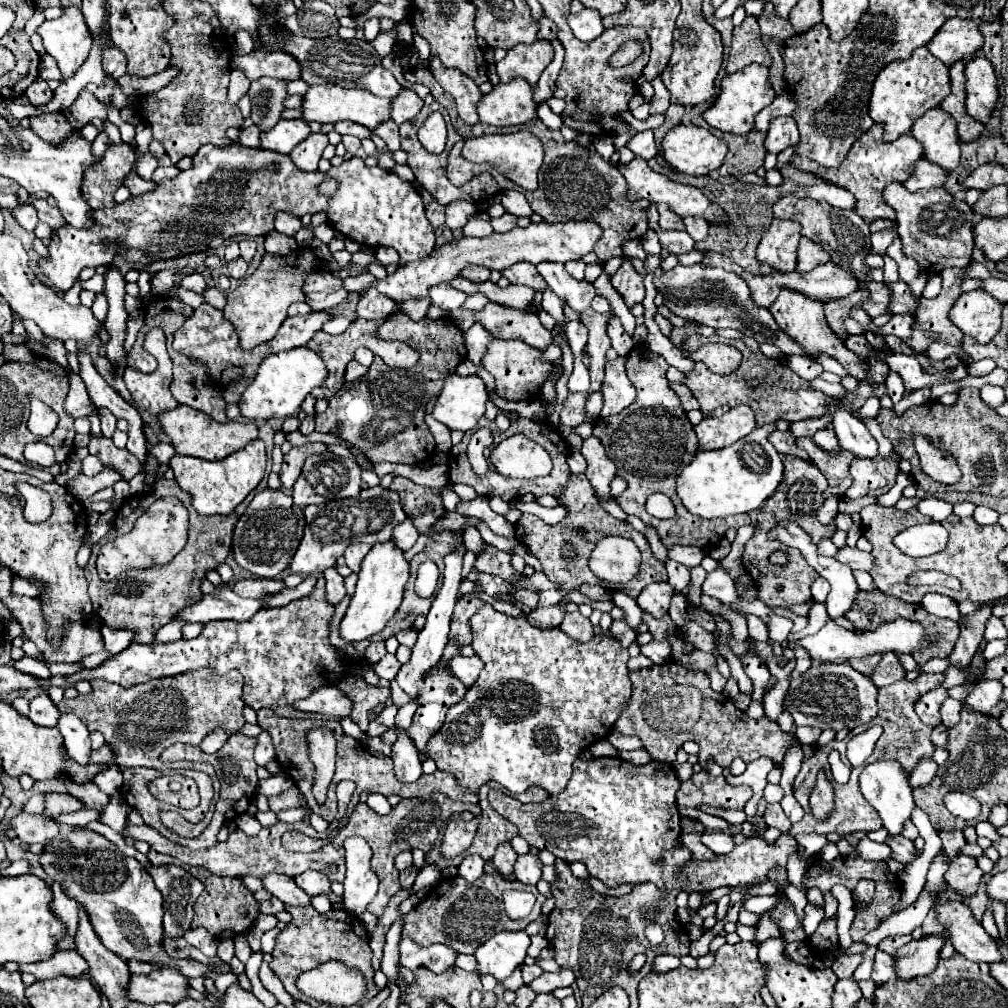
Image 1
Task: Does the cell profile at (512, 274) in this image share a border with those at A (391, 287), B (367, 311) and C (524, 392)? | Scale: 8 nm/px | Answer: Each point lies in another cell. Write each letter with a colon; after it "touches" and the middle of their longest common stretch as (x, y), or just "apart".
A: touches (516, 263)
B: apart
C: apart

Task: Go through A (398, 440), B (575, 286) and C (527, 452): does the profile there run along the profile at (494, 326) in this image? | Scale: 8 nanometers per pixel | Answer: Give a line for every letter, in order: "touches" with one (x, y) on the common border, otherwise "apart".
A: touches (455, 324)
B: apart
C: apart

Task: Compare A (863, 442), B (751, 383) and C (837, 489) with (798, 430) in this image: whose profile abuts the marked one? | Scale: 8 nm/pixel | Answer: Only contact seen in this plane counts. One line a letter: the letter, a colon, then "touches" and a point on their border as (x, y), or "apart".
A: touches (831, 416)
B: touches (810, 417)
C: touches (804, 436)

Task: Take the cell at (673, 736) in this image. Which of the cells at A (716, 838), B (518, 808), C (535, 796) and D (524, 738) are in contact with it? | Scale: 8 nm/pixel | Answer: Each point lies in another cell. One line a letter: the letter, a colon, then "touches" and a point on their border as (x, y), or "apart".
A: apart
B: touches (661, 762)
C: apart
D: touches (627, 703)

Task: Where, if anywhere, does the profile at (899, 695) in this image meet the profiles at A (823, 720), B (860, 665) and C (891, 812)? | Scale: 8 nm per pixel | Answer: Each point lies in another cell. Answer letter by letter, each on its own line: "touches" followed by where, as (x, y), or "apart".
A: touches (874, 716)
B: apart
C: touches (897, 760)

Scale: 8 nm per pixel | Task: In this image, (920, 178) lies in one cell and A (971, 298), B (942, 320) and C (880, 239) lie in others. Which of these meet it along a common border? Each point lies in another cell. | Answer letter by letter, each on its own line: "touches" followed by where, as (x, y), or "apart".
A: apart
B: apart
C: apart

